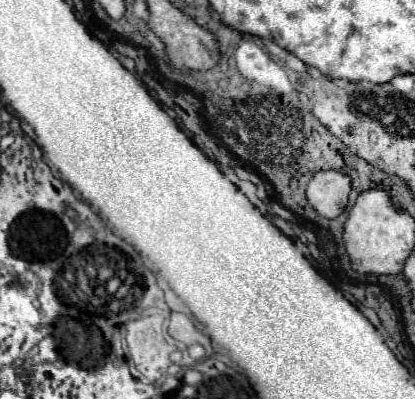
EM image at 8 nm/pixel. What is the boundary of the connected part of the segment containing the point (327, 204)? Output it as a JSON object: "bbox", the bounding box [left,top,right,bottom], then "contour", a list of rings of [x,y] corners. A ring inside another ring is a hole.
{"bbox":[307,169,351,219],"contour":[[[329,169],[319,171],[307,185],[307,199],[315,207],[315,211],[327,219],[335,219],[347,207],[351,193],[351,177]]]}

